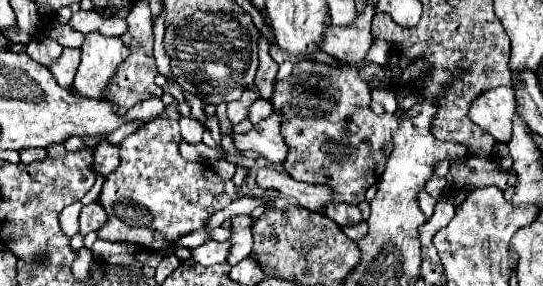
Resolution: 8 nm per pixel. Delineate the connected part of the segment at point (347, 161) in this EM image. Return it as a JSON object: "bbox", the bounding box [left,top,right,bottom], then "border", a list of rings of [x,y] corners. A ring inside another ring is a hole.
{"bbox":[271,61,405,205],"border":[[[299,61],[289,79],[275,83],[271,103],[273,111],[283,111],[285,115],[285,127],[281,129],[289,143],[289,155],[283,165],[287,173],[295,181],[329,185],[337,195],[333,203],[345,201],[359,205],[364,201],[365,192],[385,170],[393,149],[393,131],[399,129],[399,117],[405,111],[398,109],[393,115],[375,115],[369,107],[371,89],[359,79],[357,69],[313,61]]]}

